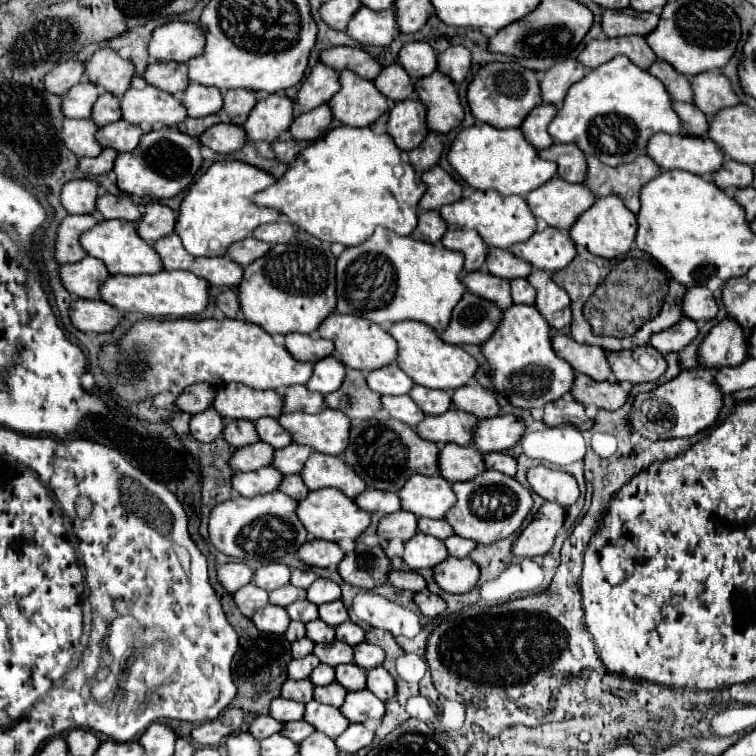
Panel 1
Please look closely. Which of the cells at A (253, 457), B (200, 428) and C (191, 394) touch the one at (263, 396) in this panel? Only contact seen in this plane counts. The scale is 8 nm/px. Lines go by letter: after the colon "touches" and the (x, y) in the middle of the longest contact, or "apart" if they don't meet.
A: apart
B: touches (217, 413)
C: touches (213, 397)

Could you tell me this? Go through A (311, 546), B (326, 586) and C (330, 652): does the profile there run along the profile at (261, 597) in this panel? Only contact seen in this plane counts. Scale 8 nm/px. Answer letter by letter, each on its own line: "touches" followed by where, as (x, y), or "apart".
A: apart
B: apart
C: apart

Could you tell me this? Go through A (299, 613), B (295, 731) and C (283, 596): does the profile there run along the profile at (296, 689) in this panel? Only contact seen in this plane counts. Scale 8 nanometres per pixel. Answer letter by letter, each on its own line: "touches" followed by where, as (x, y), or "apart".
A: apart
B: apart
C: apart

